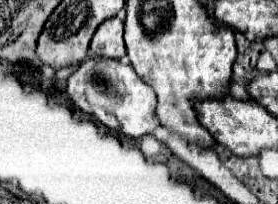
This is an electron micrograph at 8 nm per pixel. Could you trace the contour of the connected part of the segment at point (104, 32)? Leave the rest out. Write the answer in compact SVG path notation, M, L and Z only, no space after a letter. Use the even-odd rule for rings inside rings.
M116 16L110 20L104 20L98 26L98 32L94 34L94 40L90 44L90 50L98 56L106 58L122 58L126 56L126 46L124 46L124 24Z

